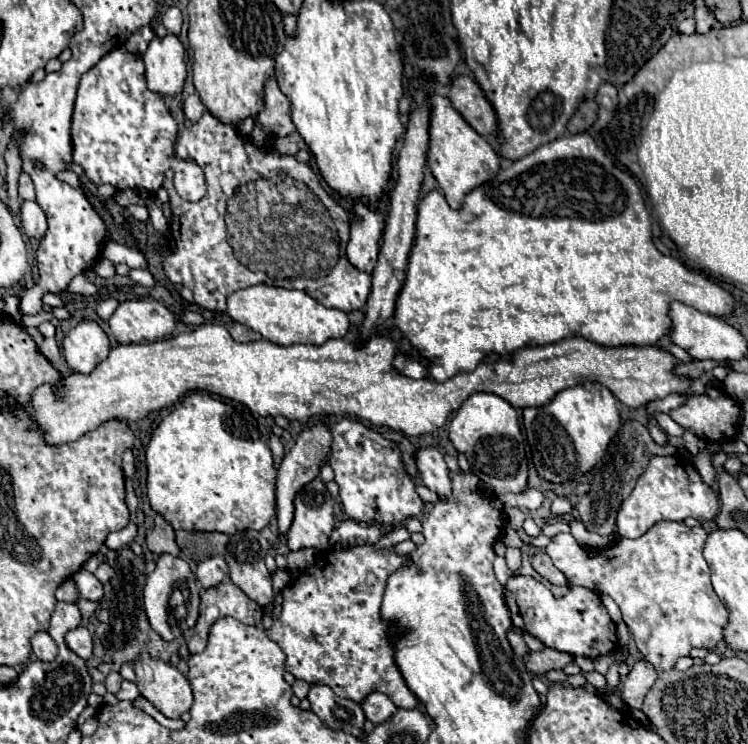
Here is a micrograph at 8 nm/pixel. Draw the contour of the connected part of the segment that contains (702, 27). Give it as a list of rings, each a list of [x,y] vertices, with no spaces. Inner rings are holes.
[[[697,6],[695,8],[695,22],[697,22],[697,32],[705,34],[705,32],[709,32],[715,26],[717,20],[715,20],[713,12],[707,6]]]

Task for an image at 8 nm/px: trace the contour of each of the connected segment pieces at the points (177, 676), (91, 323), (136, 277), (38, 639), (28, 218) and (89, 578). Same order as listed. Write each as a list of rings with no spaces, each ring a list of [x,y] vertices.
[[[143,652],[135,660],[135,676],[141,696],[145,696],[167,718],[179,718],[191,708],[191,686],[173,664]]]
[[[79,320],[63,338],[63,354],[71,370],[89,374],[107,354],[109,338],[95,320]]]
[[[131,270],[129,278],[135,282],[135,284],[141,284],[141,286],[153,286],[155,284],[155,278],[149,274],[149,270]]]
[[[37,632],[31,638],[31,646],[33,646],[35,656],[43,662],[51,662],[57,656],[57,644],[53,642],[53,638],[47,632]]]
[[[23,202],[21,208],[21,230],[29,238],[43,238],[47,232],[45,212],[37,202]]]
[[[79,570],[73,580],[77,582],[77,590],[81,594],[81,598],[91,600],[91,602],[99,602],[103,598],[103,586],[101,582],[87,570]]]

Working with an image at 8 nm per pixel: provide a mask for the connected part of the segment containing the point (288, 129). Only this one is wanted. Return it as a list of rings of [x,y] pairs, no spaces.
[[[275,78],[265,82],[265,110],[257,114],[257,124],[269,136],[289,136],[295,132],[295,124],[291,122],[291,104],[279,90]]]

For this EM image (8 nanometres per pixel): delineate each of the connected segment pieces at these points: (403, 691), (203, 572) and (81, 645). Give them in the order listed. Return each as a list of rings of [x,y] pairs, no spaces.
[[[363,544],[319,552],[315,564],[305,568],[297,580],[283,590],[281,616],[267,630],[267,636],[277,642],[287,656],[285,668],[295,678],[305,680],[307,684],[325,684],[337,696],[349,698],[353,702],[363,702],[369,694],[381,692],[389,696],[399,708],[417,708],[417,698],[413,692],[409,692],[401,672],[397,672],[397,664],[393,664],[395,628],[391,622],[381,620],[381,600],[387,578],[409,564],[409,556],[397,554],[391,546],[375,548],[373,544]]]
[[[213,556],[209,560],[199,562],[199,566],[197,566],[197,580],[205,588],[217,586],[219,582],[223,582],[227,578],[229,578],[229,566],[225,564],[223,556]]]
[[[79,626],[79,628],[71,630],[65,640],[67,640],[67,646],[77,656],[81,656],[83,660],[89,660],[89,656],[93,656],[93,636],[91,636],[91,632],[87,628]]]

